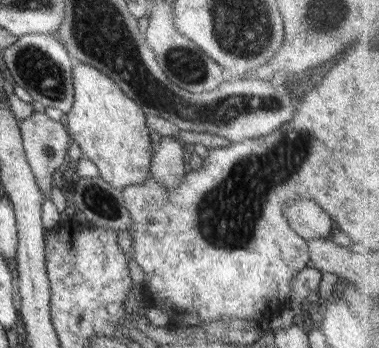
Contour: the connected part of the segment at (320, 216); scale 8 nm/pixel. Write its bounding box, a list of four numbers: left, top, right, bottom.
[283,199,338,242]

